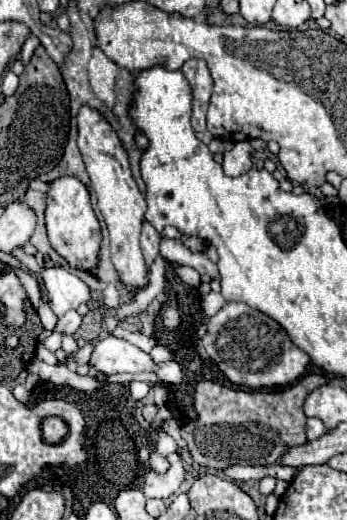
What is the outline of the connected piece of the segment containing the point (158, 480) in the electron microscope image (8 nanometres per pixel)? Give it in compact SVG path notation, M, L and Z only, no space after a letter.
M171 453L171 455L167 455L167 459L169 459L171 467L169 467L169 471L165 475L155 475L153 471L149 471L145 475L143 493L145 493L147 499L167 499L183 483L185 469L183 469L183 463L181 463L179 453Z

